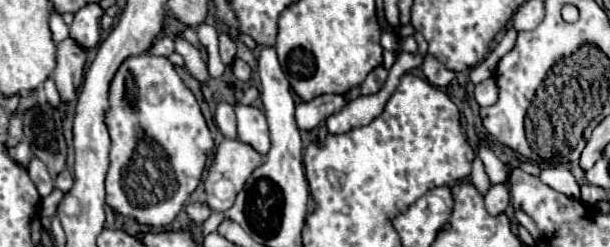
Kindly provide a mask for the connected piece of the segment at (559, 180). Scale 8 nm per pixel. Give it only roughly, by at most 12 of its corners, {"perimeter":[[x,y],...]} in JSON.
{"perimeter":[[543,168],[539,178],[557,192],[579,200],[579,184],[569,170]]}

